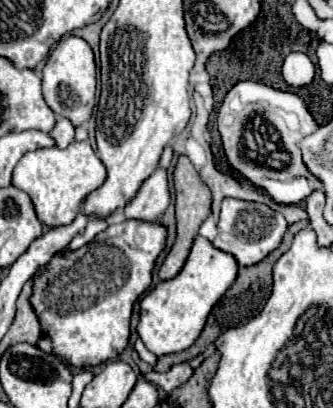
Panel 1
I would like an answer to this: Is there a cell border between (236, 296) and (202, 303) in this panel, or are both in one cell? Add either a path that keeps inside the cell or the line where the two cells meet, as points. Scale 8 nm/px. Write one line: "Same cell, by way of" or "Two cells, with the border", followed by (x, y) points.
Two cells, with the border (159, 357), (183, 352), (196, 342), (208, 321), (210, 312), (236, 281), (239, 267)

